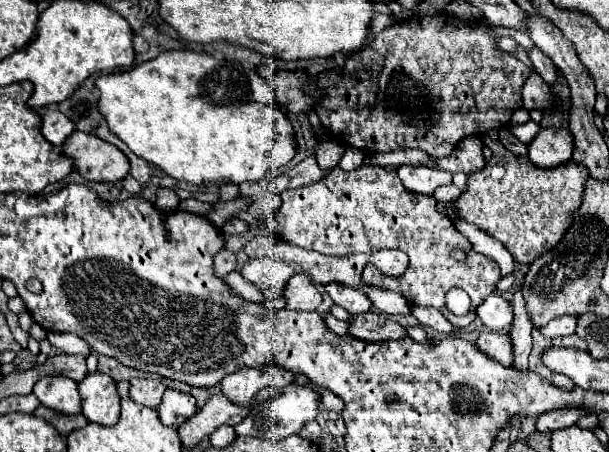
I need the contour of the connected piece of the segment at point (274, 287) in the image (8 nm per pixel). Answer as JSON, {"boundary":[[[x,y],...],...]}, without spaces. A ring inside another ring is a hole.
{"boundary":[[[264,257],[264,259],[250,259],[240,269],[240,273],[248,281],[252,281],[264,293],[266,299],[280,299],[290,277],[294,277],[298,271],[290,263]]]}

